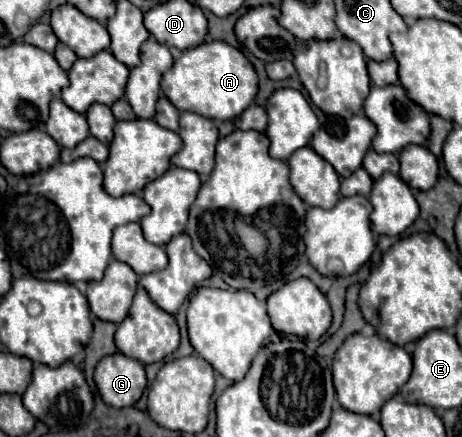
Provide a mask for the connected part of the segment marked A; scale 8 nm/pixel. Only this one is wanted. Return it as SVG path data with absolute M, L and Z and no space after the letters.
M224 41L202 43L186 49L162 77L162 93L178 111L192 111L218 121L240 117L242 111L254 101L256 91L258 77L252 63Z

